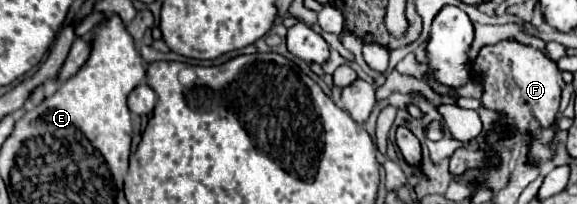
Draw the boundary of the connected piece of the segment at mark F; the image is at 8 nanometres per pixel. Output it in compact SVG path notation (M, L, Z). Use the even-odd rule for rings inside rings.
M499 41L495 45L481 47L477 59L471 63L473 77L483 83L483 95L481 105L485 109L493 109L499 113L499 121L493 125L491 131L485 135L487 149L467 149L459 147L451 155L449 171L451 175L463 175L467 169L483 169L487 165L499 165L501 157L495 149L495 145L507 137L511 131L519 131L519 135L531 135L529 143L529 163L543 165L553 159L553 137L557 131L555 117L559 111L561 101L561 87L559 87L559 69L557 63L553 63L543 51L523 45L519 41ZM505 77L515 79L515 89L505 87Z

